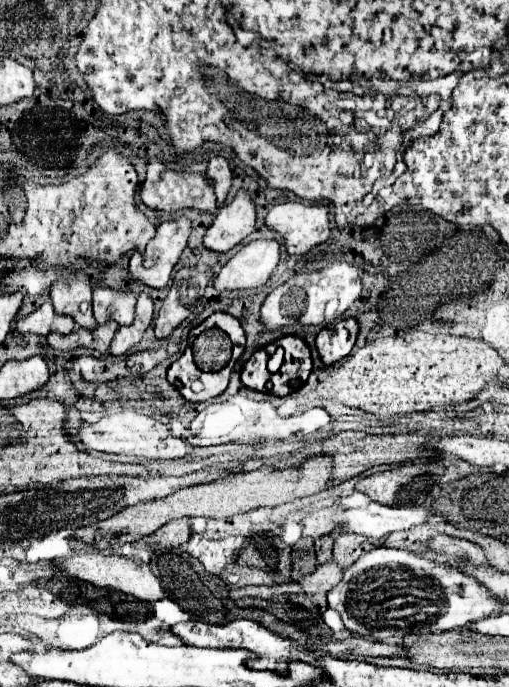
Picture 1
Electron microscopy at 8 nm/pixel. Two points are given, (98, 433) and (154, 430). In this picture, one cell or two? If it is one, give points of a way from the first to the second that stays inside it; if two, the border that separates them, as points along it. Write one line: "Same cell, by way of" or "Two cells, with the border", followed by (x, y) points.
Same cell, by way of (124, 434)

